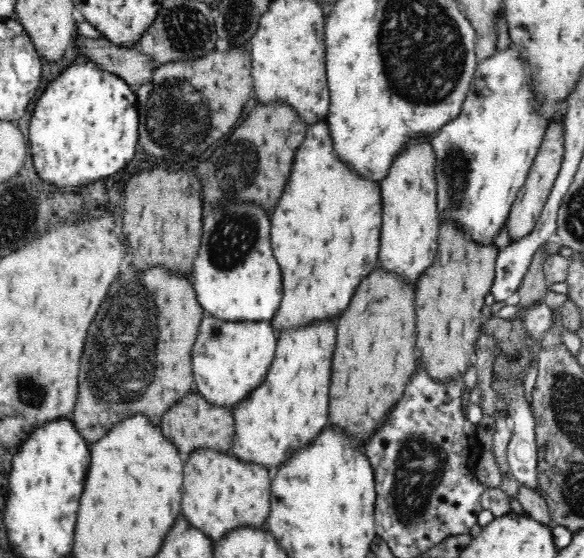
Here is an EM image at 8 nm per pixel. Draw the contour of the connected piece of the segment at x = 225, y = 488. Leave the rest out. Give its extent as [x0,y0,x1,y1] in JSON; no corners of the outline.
[181,448,271,542]

